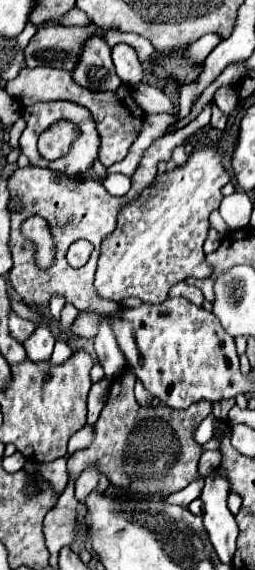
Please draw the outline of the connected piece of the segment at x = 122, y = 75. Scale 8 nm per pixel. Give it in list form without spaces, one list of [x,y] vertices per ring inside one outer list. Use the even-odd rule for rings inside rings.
[[[119,43],[113,47],[113,63],[117,69],[117,75],[127,85],[137,85],[143,79],[143,67],[137,57],[137,51],[131,45]]]

